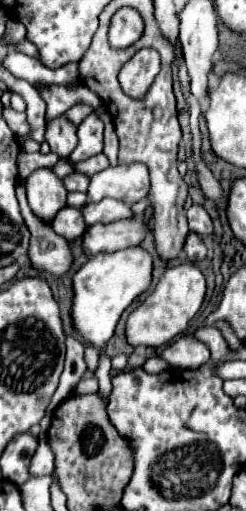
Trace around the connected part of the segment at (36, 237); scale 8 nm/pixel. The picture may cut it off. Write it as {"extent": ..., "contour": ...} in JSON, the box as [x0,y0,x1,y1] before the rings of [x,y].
{"extent":[17,181,75,277],"contour":[[[21,181],[17,185],[17,199],[19,199],[25,225],[31,231],[31,241],[29,241],[29,251],[27,251],[31,265],[37,271],[49,273],[53,277],[67,275],[75,261],[69,243],[61,235],[57,235],[47,223],[43,223],[31,213],[25,199],[25,185]]]}

